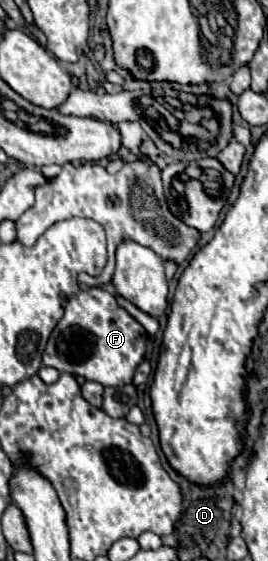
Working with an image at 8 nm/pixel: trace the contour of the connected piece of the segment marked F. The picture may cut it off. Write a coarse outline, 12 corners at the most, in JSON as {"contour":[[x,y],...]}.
{"contour":[[111,293],[67,297],[43,363],[131,383],[145,329]]}

